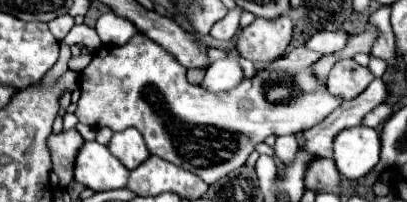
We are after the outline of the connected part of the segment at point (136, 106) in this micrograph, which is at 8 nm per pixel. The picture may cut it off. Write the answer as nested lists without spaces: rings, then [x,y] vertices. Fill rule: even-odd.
[[[135,34],[123,46],[103,46],[95,52],[91,64],[81,72],[81,98],[77,102],[75,116],[81,124],[93,128],[111,128],[113,132],[121,132],[127,126],[137,128],[149,152],[159,156],[175,166],[181,166],[193,174],[197,174],[203,182],[215,184],[235,168],[241,168],[257,144],[265,142],[267,136],[283,136],[283,134],[297,134],[313,128],[319,124],[329,112],[333,112],[341,100],[337,96],[329,96],[325,82],[315,80],[311,68],[301,72],[283,74],[279,70],[271,70],[267,64],[255,64],[257,74],[253,78],[245,78],[239,86],[223,92],[207,92],[201,86],[191,86],[185,78],[185,68],[165,52],[159,44],[149,40],[143,34]],[[287,82],[287,98],[281,102],[273,102],[269,98],[269,90],[275,86],[285,86]]]

